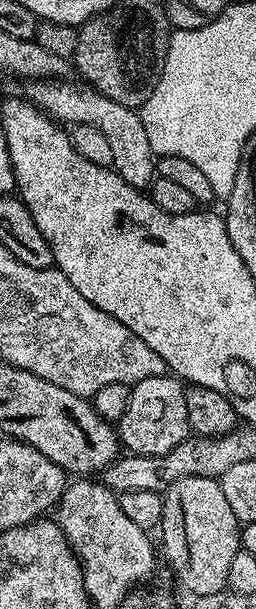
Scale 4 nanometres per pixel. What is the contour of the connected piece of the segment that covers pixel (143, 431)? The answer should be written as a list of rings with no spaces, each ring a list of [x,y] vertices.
[[[169,373],[134,383],[130,387],[128,406],[124,408],[124,416],[118,418],[116,429],[119,443],[129,453],[160,456],[164,452],[172,452],[172,448],[176,448],[176,444],[180,444],[191,433],[186,386]]]

